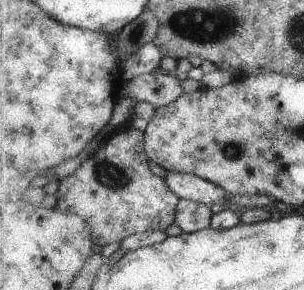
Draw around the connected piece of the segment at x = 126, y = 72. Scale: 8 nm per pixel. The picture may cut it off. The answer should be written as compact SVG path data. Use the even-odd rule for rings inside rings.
M154 42L147 43L137 53L119 63L120 75L123 81L129 81L144 74L154 73L159 69L163 58L159 47Z

